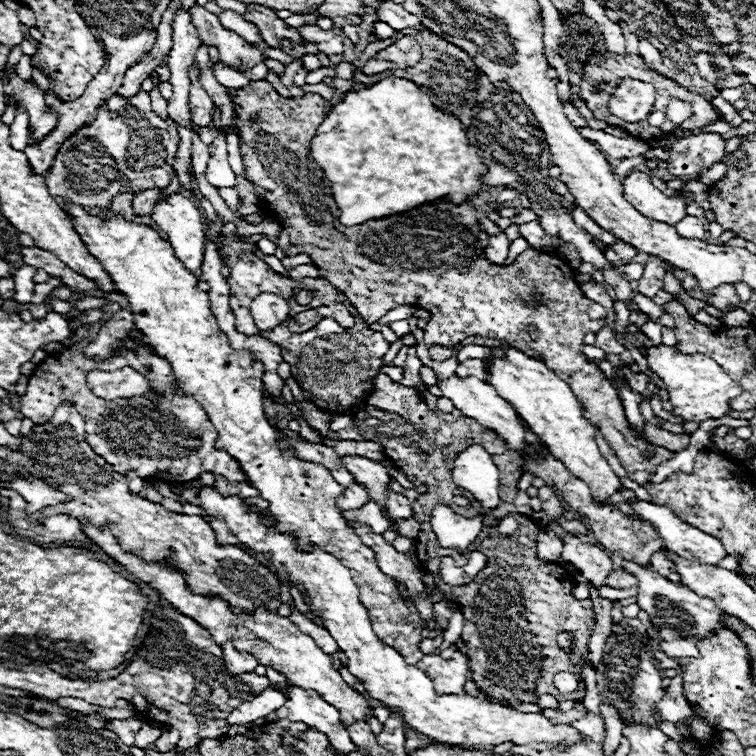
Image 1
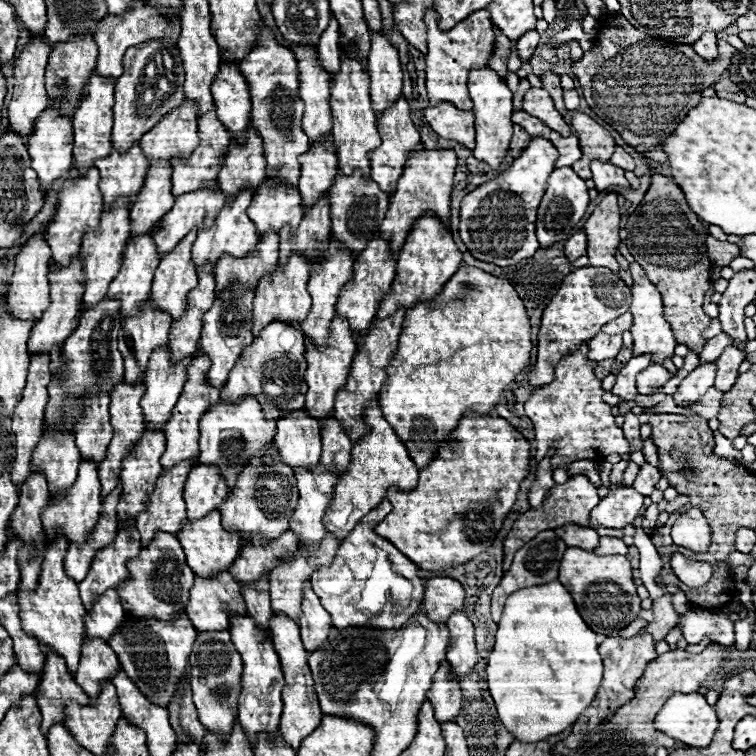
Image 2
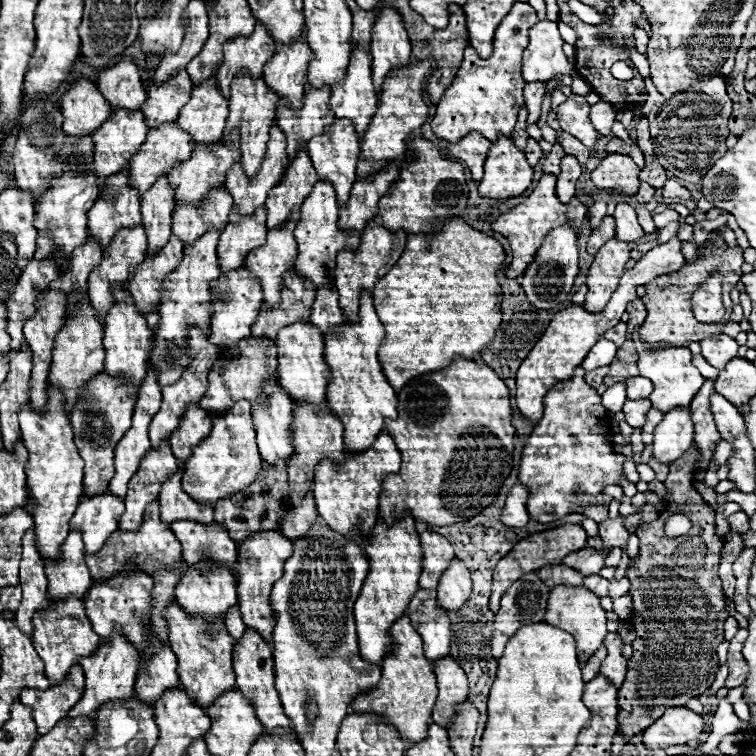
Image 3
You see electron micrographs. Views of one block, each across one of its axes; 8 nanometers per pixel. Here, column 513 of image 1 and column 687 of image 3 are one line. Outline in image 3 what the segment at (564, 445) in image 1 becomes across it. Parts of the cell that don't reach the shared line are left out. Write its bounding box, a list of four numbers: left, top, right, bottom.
[632,330,704,412]

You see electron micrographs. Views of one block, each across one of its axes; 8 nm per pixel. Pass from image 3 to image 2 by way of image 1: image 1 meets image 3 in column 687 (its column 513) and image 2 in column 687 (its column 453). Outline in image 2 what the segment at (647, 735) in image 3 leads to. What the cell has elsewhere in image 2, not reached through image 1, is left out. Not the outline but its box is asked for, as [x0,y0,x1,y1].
[654,692,718,746]

